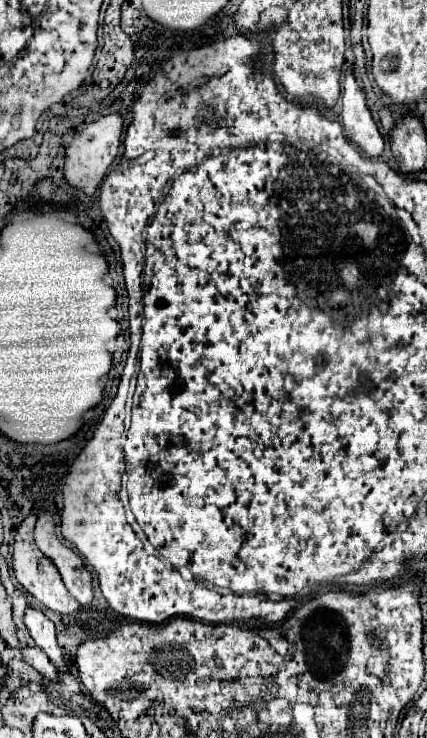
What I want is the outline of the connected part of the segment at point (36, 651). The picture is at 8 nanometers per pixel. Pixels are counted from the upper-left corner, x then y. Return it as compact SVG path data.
M29 647L23 651L23 659L37 669L41 675L45 675L49 681L59 681L59 673L55 669L55 665L49 661L49 657L39 649L39 647Z

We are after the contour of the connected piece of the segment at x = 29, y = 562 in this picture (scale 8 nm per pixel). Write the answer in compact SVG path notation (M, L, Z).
M29 515L23 519L23 523L17 529L15 535L15 545L13 545L13 571L15 571L15 579L37 599L41 601L47 609L53 609L57 613L75 613L79 609L77 601L73 601L71 593L65 589L65 583L61 581L61 575L57 573L57 567L49 561L49 557L45 557L33 539L33 527L35 527L37 517Z

